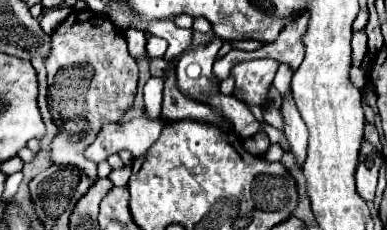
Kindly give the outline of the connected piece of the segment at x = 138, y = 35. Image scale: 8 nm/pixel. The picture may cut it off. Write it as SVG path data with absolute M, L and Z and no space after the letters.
M125 31L125 39L129 43L129 53L135 57L135 59L141 59L141 57L147 57L145 53L145 43L147 43L147 37L141 33L141 31Z

